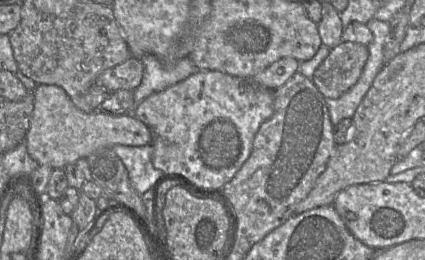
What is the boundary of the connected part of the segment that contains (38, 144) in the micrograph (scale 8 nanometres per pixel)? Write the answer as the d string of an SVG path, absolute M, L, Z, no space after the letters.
M37 85L33 94L34 109L25 137L29 156L39 165L64 169L101 148L115 145L152 145L151 130L133 114L110 116L100 111L85 113L71 101L65 90L56 85Z

